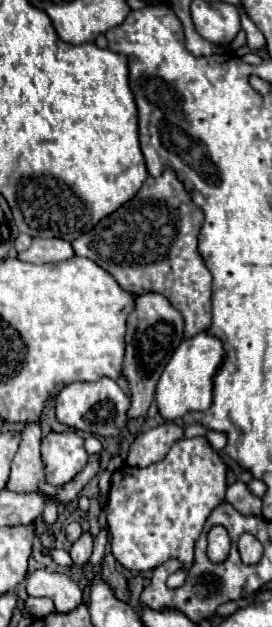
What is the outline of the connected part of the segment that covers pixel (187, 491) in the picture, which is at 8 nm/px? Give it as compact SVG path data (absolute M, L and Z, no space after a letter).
M204 437L176 441L166 459L150 467L116 469L106 511L112 555L128 571L148 571L172 557L180 559L184 569L171 574L166 585L169 589L181 587L194 561L194 543L204 521L224 501L224 493L226 465Z

